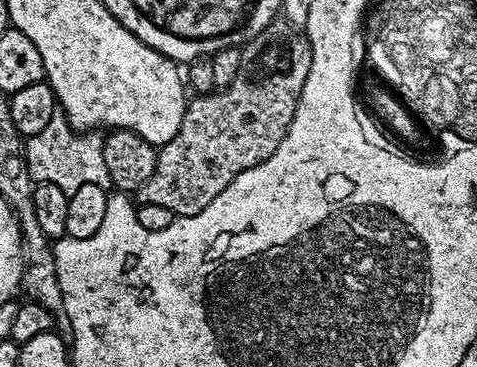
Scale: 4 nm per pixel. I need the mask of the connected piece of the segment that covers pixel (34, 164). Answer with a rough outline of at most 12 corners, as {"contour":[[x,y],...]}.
{"contour":[[60,110],[23,146],[26,175],[65,195],[112,187],[98,131]]}

